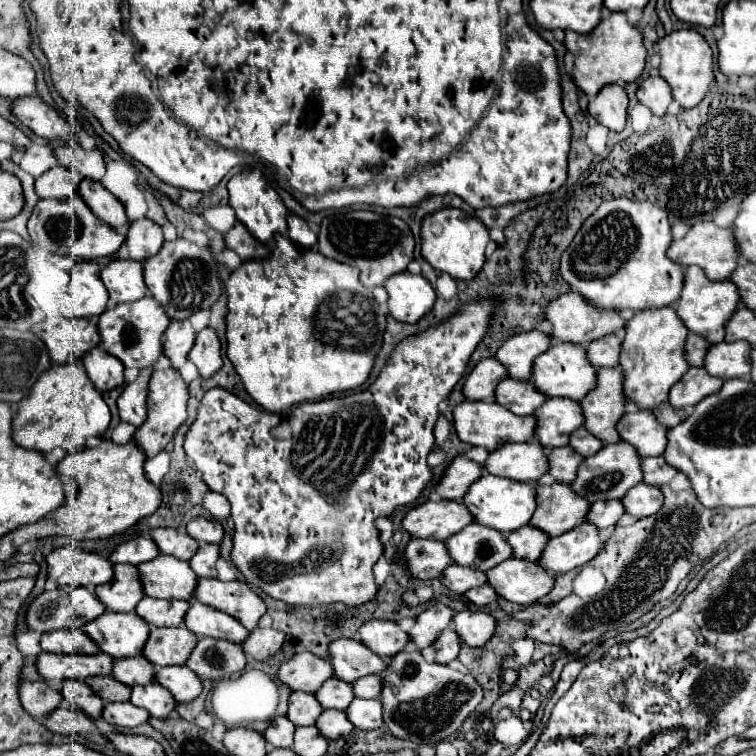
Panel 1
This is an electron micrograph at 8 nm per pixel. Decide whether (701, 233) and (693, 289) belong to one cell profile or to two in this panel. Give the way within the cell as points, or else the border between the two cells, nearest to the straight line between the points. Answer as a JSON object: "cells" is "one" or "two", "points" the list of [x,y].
{"cells":"two","points":[[686,266],[698,265],[701,269],[703,269],[703,271],[707,274],[707,277],[711,279],[711,281],[725,281],[725,279],[731,278]]}

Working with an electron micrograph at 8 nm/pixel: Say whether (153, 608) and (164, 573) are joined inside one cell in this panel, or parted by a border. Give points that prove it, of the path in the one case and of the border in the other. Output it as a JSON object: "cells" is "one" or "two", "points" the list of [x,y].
{"cells":"two","points":[[146,596],[162,600],[173,600],[175,598],[176,600],[190,602]]}

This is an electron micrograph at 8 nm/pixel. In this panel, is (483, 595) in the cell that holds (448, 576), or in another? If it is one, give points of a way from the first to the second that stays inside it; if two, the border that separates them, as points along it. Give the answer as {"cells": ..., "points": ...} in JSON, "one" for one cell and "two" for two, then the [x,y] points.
{"cells":"two","points":[[465,594],[467,594],[467,591],[470,591],[471,589],[482,587],[483,585],[488,584]]}

